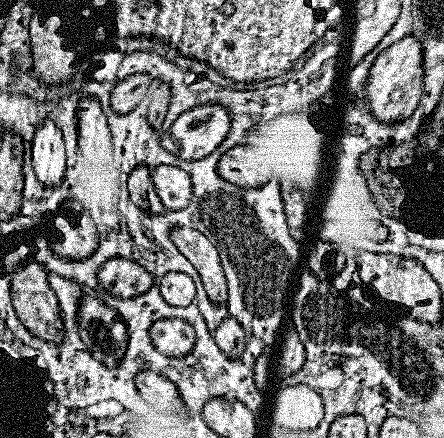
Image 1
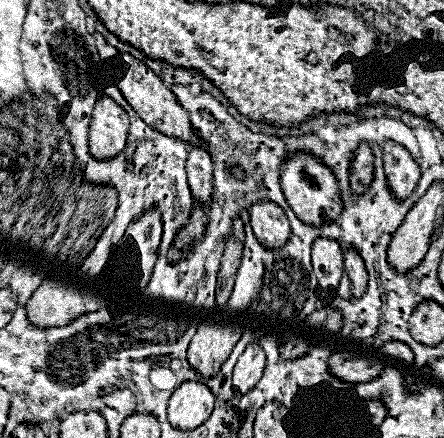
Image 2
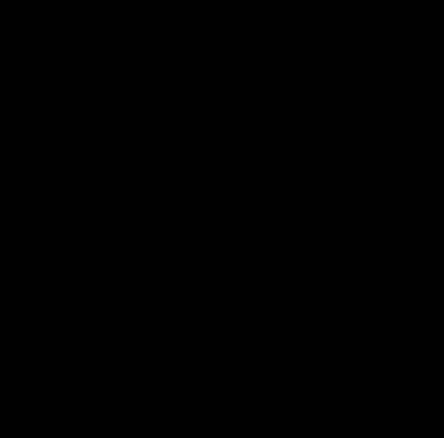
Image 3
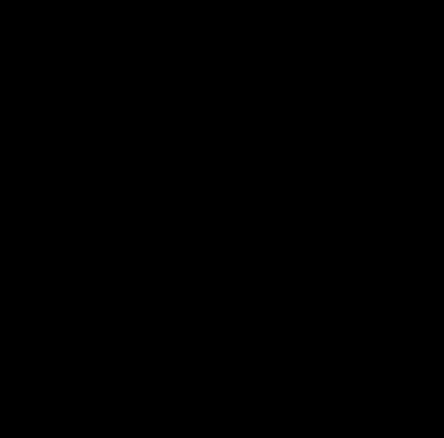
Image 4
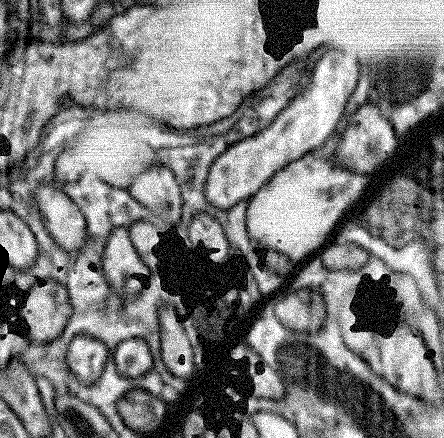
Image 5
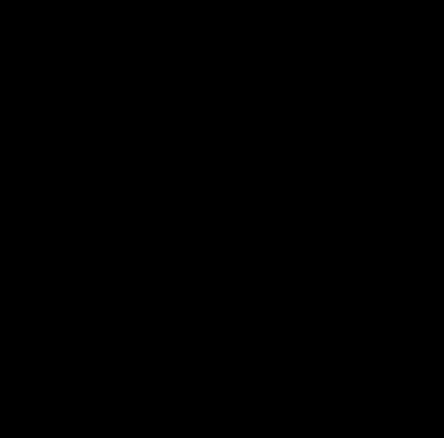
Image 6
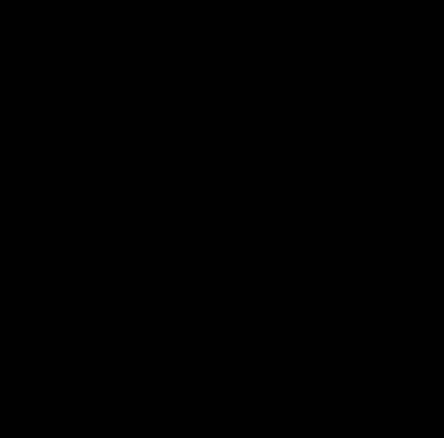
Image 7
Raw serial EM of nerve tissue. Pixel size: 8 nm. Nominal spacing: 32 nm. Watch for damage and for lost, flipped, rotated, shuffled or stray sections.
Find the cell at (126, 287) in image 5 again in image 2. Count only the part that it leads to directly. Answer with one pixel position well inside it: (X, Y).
(355, 272)

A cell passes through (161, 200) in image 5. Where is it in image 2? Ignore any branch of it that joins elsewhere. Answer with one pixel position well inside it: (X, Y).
(311, 192)

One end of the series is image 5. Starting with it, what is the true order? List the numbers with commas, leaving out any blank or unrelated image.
5, 1, 2

